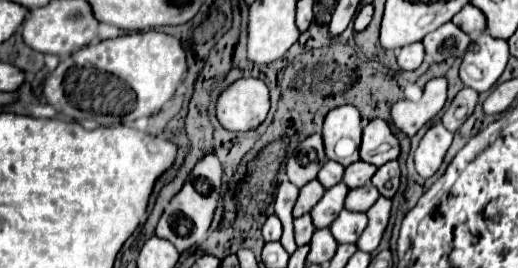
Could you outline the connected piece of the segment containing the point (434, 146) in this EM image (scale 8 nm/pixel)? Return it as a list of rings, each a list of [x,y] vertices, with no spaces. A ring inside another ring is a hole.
[[[436,123],[426,131],[414,155],[416,171],[420,173],[420,177],[430,179],[440,169],[444,155],[450,149],[450,143],[452,143],[452,133],[442,123]]]

